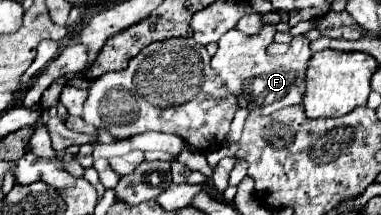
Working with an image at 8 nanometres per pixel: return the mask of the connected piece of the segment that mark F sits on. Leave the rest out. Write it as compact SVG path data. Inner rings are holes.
M237 29L227 31L219 39L219 49L211 59L213 69L219 71L221 79L229 87L231 93L239 99L239 105L249 111L261 111L263 115L275 113L289 105L299 105L301 97L305 95L305 69L309 65L309 57L313 51L309 49L309 39L305 35L293 37L289 51L285 55L267 55L267 45L261 45L259 35L249 37Z

